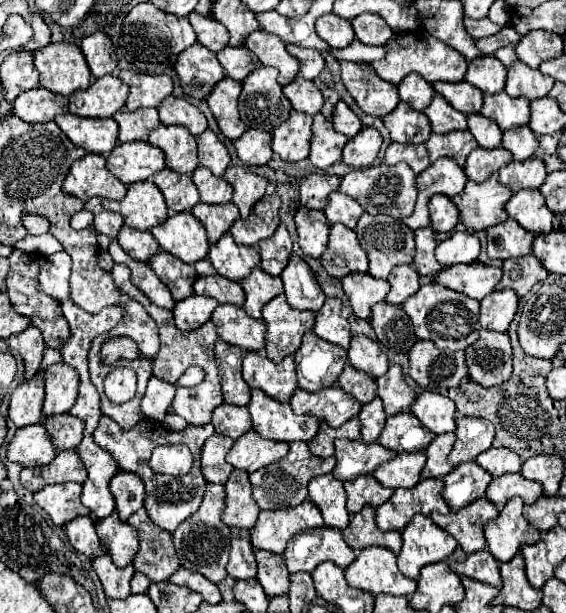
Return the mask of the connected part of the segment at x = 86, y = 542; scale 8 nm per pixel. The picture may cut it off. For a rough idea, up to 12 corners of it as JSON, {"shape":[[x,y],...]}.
{"shape":[[91,517],[65,525],[69,543],[89,559],[105,555]]}

